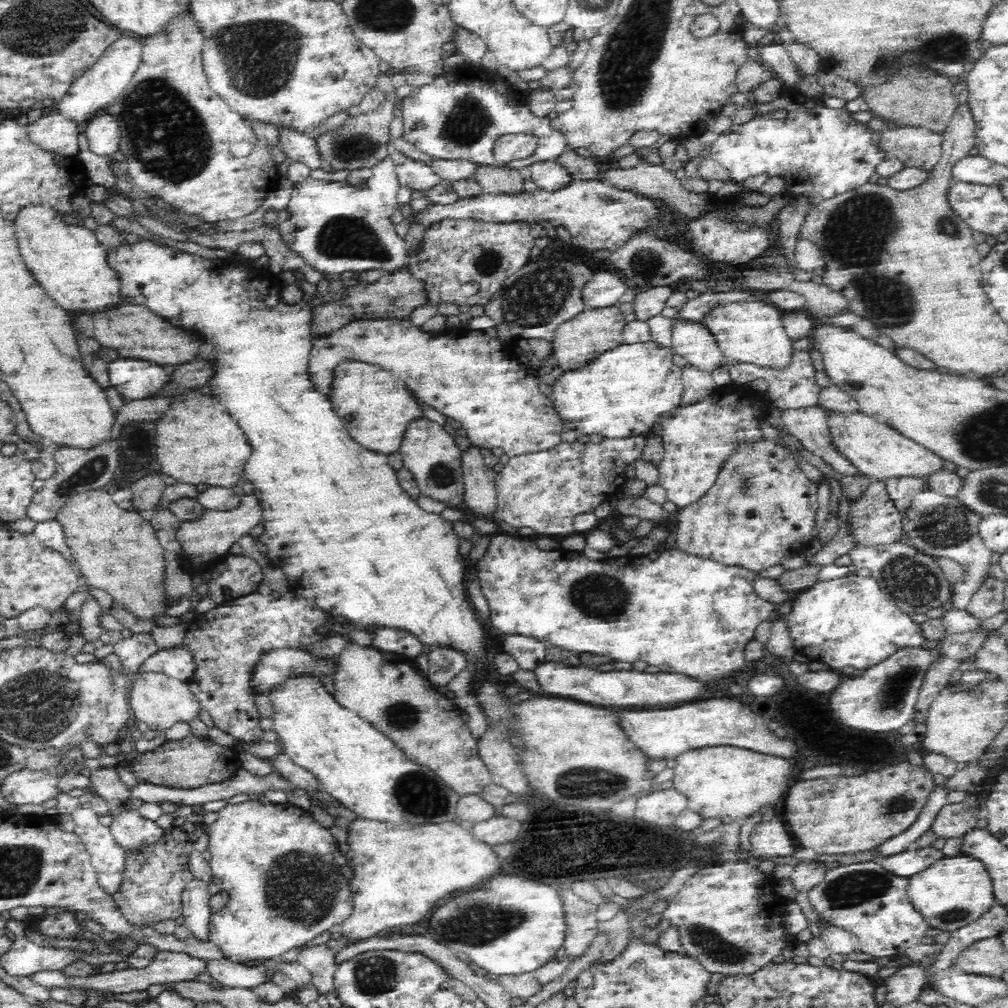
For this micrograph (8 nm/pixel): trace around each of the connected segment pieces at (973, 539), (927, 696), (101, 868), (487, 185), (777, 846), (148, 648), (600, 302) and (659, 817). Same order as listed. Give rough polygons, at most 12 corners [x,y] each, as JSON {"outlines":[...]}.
{"outlines":[[[917,493],[908,546],[963,566],[949,604],[965,610],[990,574],[982,516],[957,497]],[[942,654],[923,678],[912,722],[926,722],[930,704],[961,660]],[[85,790],[72,814],[99,887],[118,894],[126,856],[88,806]],[[479,165],[472,178],[482,193],[519,193],[519,170]],[[779,816],[750,832],[754,856],[795,855],[794,842]],[[148,634],[114,644],[124,674],[136,674],[158,650]],[[600,271],[582,287],[586,309],[618,306],[630,286]],[[657,788],[637,797],[634,816],[656,826],[673,825],[687,808],[677,790]]]}

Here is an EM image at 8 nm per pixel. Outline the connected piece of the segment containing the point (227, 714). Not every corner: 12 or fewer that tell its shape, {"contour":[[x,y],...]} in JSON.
{"contour":[[291,591],[232,598],[192,620],[189,689],[236,742],[263,732],[249,676],[334,614]]}

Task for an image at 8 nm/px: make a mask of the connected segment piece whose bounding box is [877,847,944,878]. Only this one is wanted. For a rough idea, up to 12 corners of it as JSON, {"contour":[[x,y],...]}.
{"contour":[[911,847],[882,868],[908,878],[942,857],[942,849]]}

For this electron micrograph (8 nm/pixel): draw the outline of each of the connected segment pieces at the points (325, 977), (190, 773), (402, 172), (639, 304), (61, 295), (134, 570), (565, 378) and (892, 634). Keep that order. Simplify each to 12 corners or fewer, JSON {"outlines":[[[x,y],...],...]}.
{"outlines":[[[326,944],[304,948],[297,962],[321,994],[334,991],[337,954]],[[188,733],[133,758],[140,781],[194,790],[242,767],[233,747]],[[394,147],[400,186],[426,191],[441,181],[430,165],[412,160]],[[671,286],[636,289],[636,318],[659,317]],[[52,205],[13,220],[23,264],[70,312],[118,304],[89,228]],[[110,492],[58,509],[82,581],[164,616],[165,550]],[[622,343],[550,386],[578,435],[647,435],[679,406],[683,367]],[[874,577],[791,599],[797,652],[857,673],[924,646]]]}

